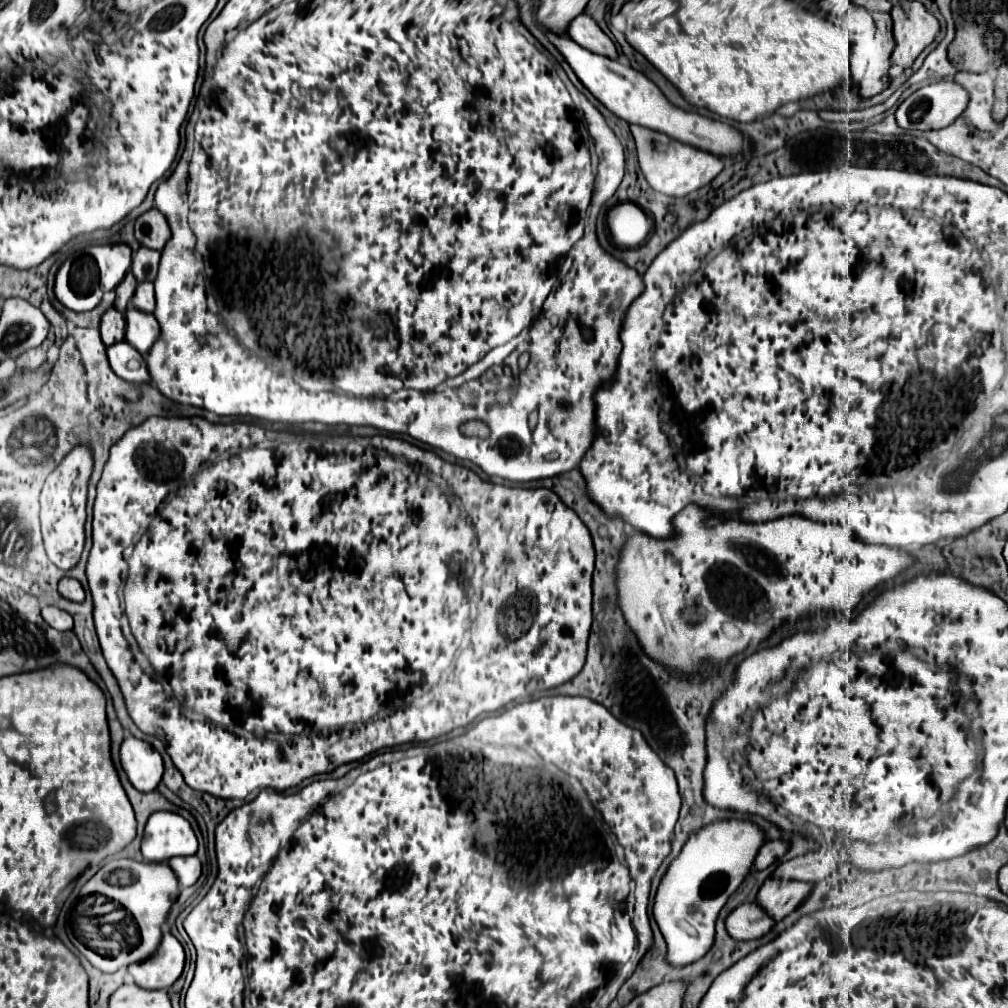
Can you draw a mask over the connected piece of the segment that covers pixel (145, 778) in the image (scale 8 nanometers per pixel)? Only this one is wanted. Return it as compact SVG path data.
M130 734L120 744L120 764L132 786L140 792L156 790L164 772L162 756L148 742Z

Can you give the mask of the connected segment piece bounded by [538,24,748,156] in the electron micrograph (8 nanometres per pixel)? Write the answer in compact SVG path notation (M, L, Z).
M538 24L538 28L548 36L548 40L566 58L566 62L570 64L570 68L574 70L578 80L590 90L590 94L596 100L600 100L618 118L626 120L628 124L638 124L644 128L652 128L656 132L664 132L674 140L680 140L684 144L690 144L694 148L706 150L706 152L716 154L716 156L730 156L736 152L744 152L748 148L748 142L744 140L744 136L738 130L734 130L732 126L704 118L696 112L684 112L684 110L672 106L664 98L660 88L652 80L648 80L642 72L634 70L632 66L624 66L618 60L612 60L612 58L606 58L600 54L592 54L590 50L582 48L566 34L556 34L540 24Z

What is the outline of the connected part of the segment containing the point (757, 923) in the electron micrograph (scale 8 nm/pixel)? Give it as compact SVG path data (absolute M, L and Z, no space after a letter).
M756 902L738 906L726 918L726 932L738 942L756 940L764 936L772 926L774 922L764 914L764 910L760 910L760 906L756 906Z

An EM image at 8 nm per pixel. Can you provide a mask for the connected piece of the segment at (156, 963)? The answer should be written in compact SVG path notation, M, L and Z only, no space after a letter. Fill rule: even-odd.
M164 932L156 952L142 962L130 964L128 972L140 988L170 988L180 978L182 968L184 948L170 932Z

